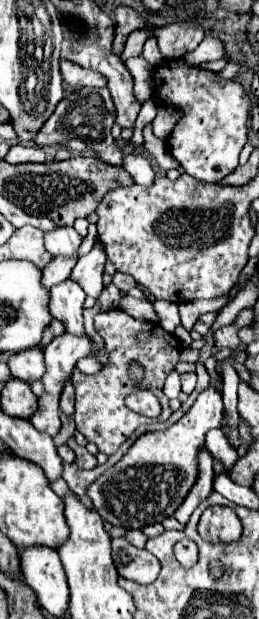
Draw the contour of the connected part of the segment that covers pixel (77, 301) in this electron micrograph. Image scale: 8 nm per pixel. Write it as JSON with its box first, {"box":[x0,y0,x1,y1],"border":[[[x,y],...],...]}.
{"box":[50,279,86,335],"border":[[[66,279],[58,285],[54,285],[50,291],[50,313],[52,313],[52,317],[56,317],[64,323],[68,333],[82,335],[82,331],[84,331],[84,325],[82,325],[84,323],[82,321],[84,299],[86,299],[86,293],[72,279]]]}

